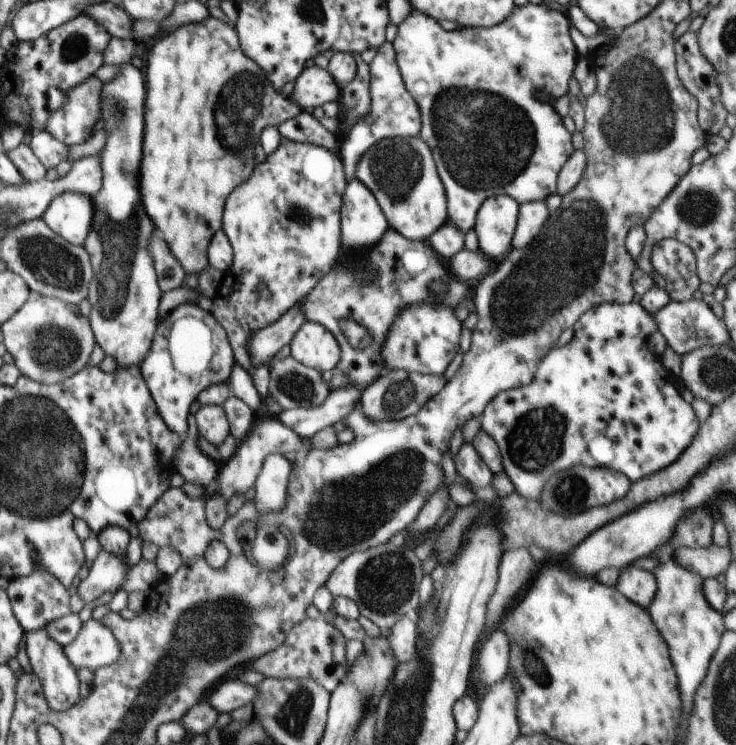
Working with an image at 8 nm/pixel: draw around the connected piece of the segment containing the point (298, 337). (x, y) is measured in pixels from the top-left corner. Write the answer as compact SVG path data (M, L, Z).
M306 321L290 341L292 357L300 364L321 373L336 368L341 358L341 346L326 327Z

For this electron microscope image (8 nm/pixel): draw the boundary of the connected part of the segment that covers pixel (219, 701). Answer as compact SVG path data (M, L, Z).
M236 679L228 680L209 692L206 702L219 713L229 713L253 702L254 696L256 696L255 686L244 684L240 679Z

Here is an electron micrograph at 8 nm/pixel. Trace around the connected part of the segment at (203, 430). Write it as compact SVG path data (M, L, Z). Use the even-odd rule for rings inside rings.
M204 405L195 414L195 418L200 436L206 438L216 448L230 435L230 424L221 406Z

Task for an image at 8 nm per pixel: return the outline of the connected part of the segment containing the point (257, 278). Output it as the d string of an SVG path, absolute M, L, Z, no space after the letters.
M282 138L280 146L264 162L257 164L250 178L237 186L226 200L221 229L233 248L233 266L224 271L223 275L227 280L225 290L212 299L210 311L224 327L236 363L250 373L262 401L269 394L270 362L254 366L246 348L248 340L256 330L278 322L290 308L301 303L314 286L334 268L332 264L338 260L341 246L342 196L348 183L338 152Z

